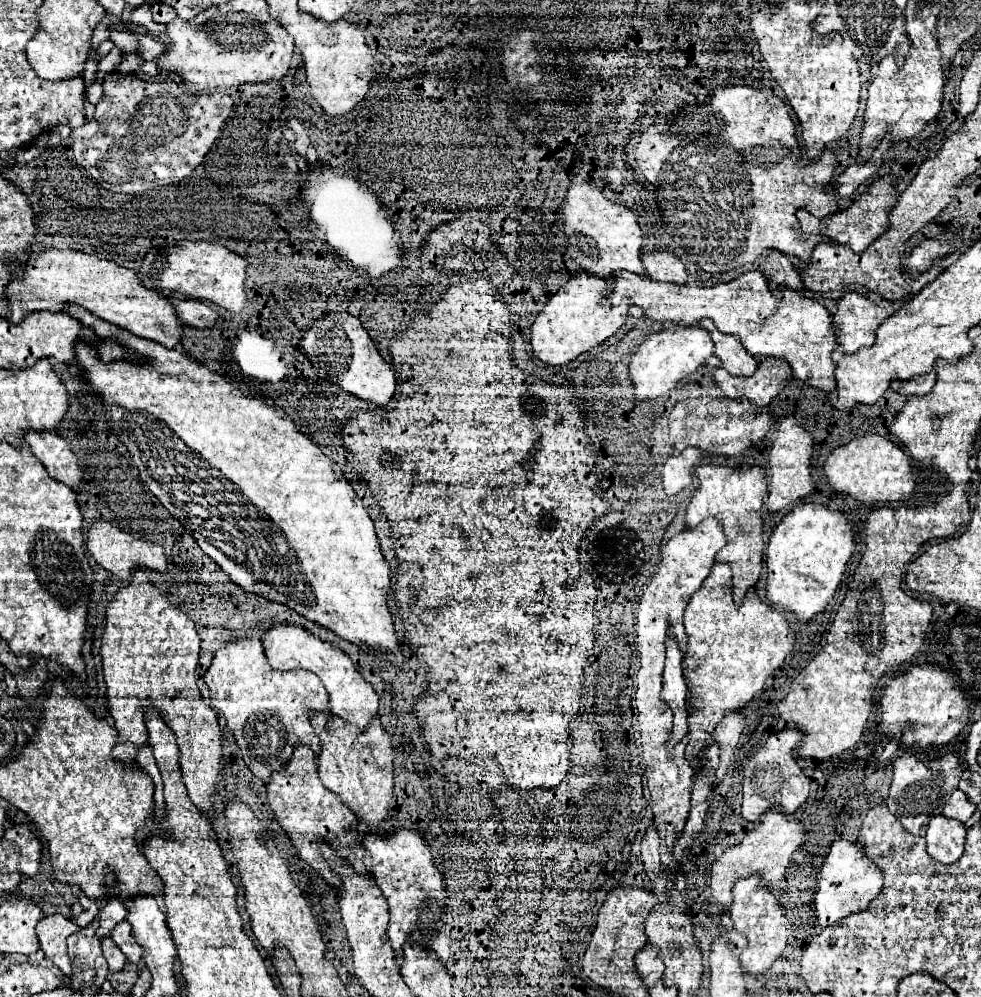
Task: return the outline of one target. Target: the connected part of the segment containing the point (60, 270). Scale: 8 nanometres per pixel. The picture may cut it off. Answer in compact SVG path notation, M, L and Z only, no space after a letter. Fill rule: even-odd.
M46 250L32 254L32 258L26 262L24 278L10 282L4 294L12 312L12 316L6 320L14 324L18 324L28 312L56 312L64 304L72 302L110 324L116 324L136 336L154 340L166 348L174 348L174 344L182 338L182 322L166 296L144 288L132 270L76 250Z

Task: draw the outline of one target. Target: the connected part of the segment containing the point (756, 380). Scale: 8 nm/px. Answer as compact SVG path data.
M762 358L758 370L748 378L736 378L724 368L714 368L712 376L726 398L742 396L752 400L756 406L768 406L792 378L792 368L786 360Z

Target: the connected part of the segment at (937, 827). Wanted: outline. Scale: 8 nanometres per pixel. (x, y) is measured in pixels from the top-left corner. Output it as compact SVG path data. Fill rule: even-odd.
M934 816L926 830L928 854L942 864L952 864L964 852L964 838L964 824L950 820L946 816Z

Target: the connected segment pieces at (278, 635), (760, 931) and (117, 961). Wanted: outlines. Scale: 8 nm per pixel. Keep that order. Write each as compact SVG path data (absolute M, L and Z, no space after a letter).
M274 626L262 636L262 644L266 650L268 664L272 668L276 668L276 670L306 668L306 670L314 672L330 694L332 714L340 716L342 720L346 720L350 724L356 724L360 730L364 730L378 716L378 694L358 672L352 658L346 652L342 652L340 648L334 648L332 644L322 642L320 638L308 634L306 630L300 630L298 626Z
M758 876L738 880L732 888L732 908L730 918L734 928L748 938L748 948L742 952L740 962L748 974L766 974L768 968L780 956L790 954L790 950L802 944L802 938L808 936L808 902L810 900L788 900L786 892L770 892L768 886L760 884Z
M104 938L102 940L102 952L104 952L104 958L108 962L108 970L110 972L120 972L126 964L126 958L122 954L122 950L112 942L112 938Z

